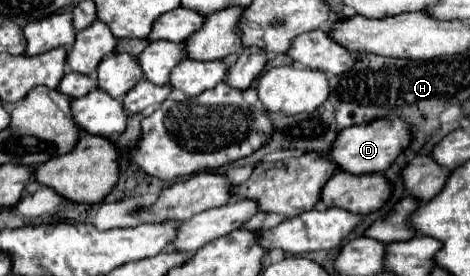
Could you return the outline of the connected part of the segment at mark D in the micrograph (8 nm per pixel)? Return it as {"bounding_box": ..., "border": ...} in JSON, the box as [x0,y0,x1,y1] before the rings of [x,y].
{"bounding_box":[329,116,411,176],"border":[[[387,116],[381,120],[373,120],[369,124],[349,126],[345,130],[341,130],[329,152],[329,160],[337,162],[339,170],[353,174],[353,176],[383,172],[385,168],[389,168],[395,162],[395,158],[403,152],[403,148],[409,146],[409,142],[411,142],[409,126],[401,118]]]}

